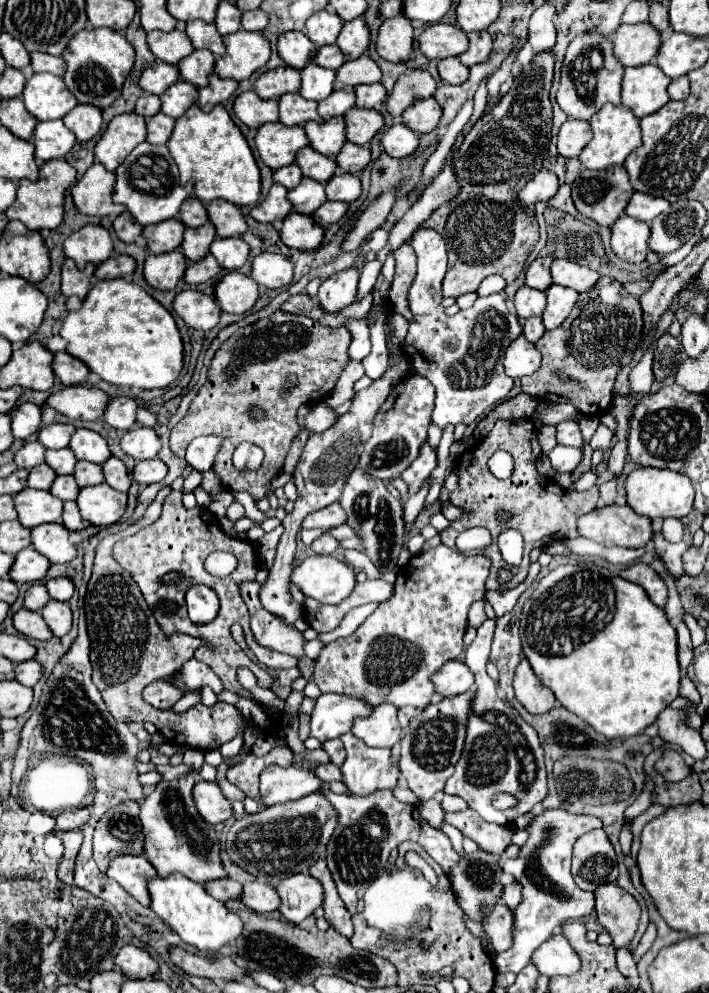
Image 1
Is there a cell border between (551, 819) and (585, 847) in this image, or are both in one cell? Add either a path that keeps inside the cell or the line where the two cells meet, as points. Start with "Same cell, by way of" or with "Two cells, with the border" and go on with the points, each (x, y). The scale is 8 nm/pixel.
Two cells, with the border (594, 893), (582, 890), (576, 886), (571, 873), (571, 861), (576, 840), (586, 834), (586, 832), (603, 828)

